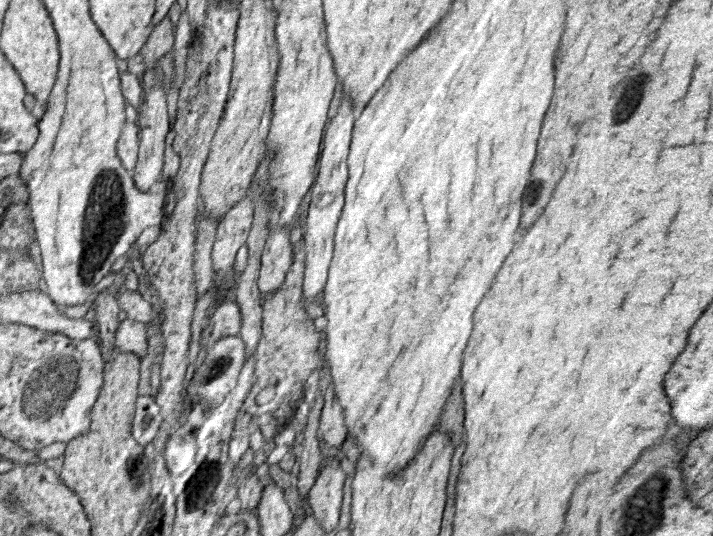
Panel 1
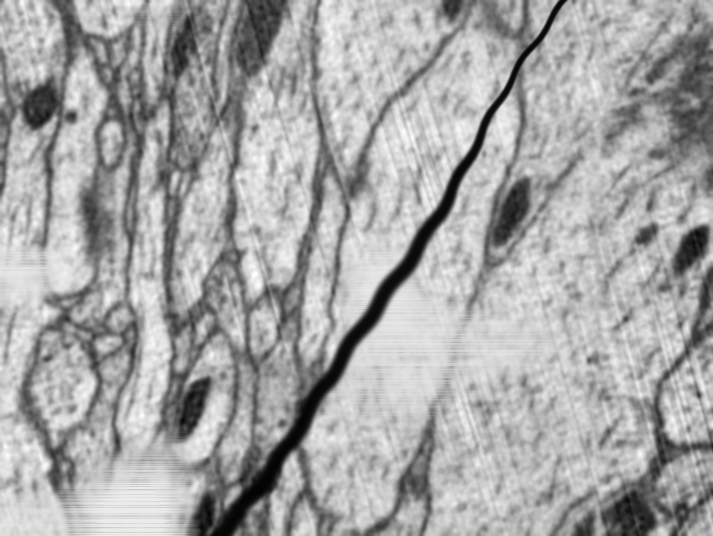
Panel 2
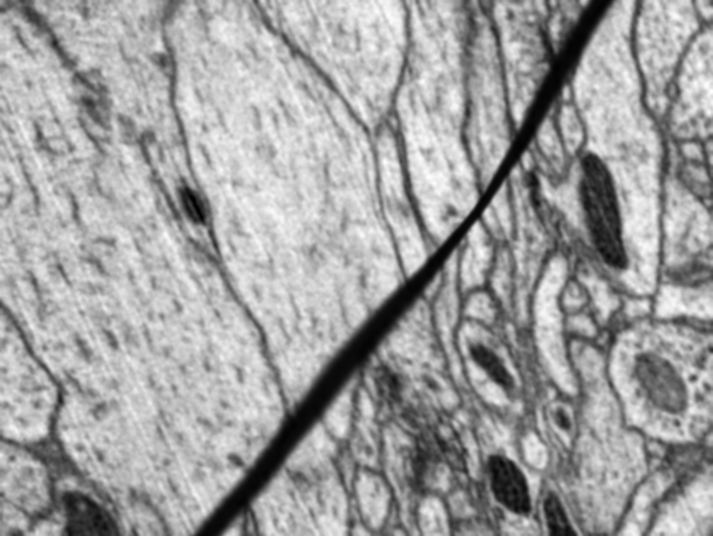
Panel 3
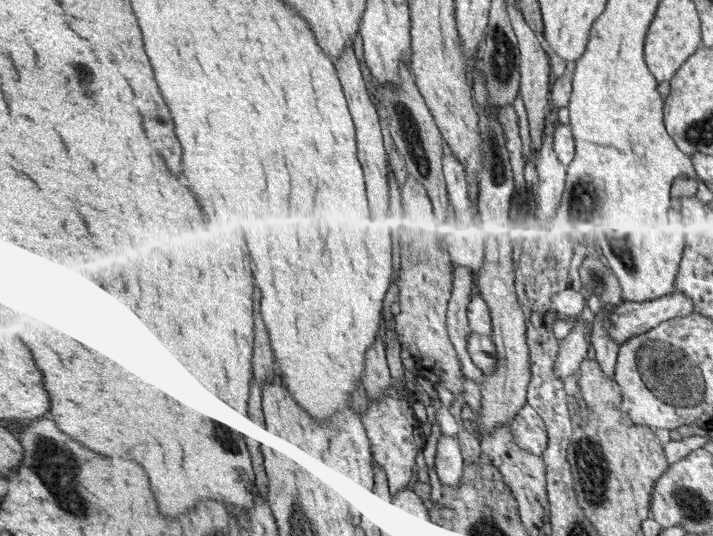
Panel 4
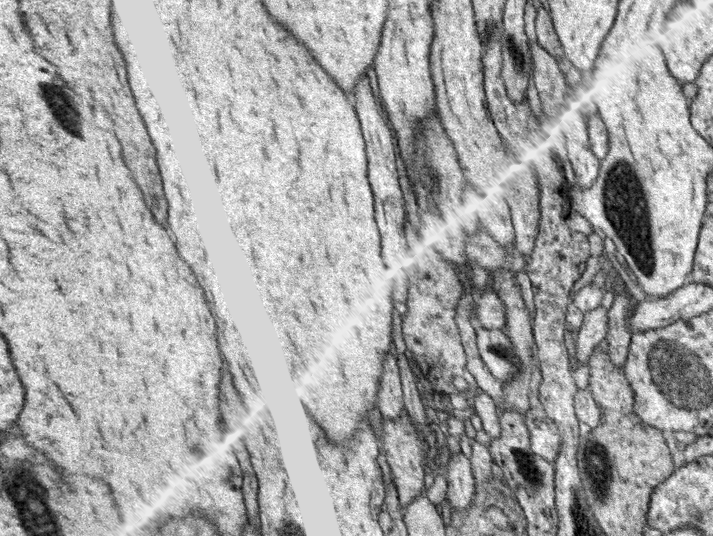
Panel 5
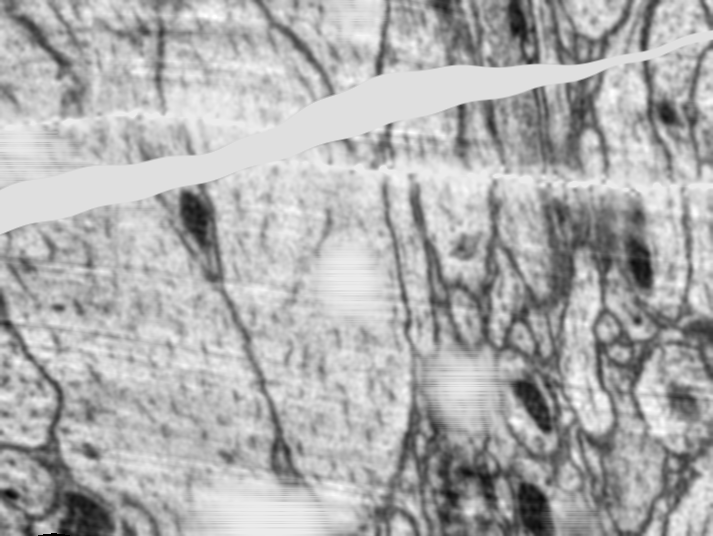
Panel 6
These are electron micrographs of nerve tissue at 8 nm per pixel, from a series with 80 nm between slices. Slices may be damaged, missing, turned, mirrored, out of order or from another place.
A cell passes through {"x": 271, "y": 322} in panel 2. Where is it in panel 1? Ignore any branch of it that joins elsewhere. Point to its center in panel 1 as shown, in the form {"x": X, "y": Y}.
{"x": 274, "y": 260}

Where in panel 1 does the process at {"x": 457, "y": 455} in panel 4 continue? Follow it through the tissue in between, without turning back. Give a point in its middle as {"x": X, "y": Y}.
{"x": 273, "y": 515}

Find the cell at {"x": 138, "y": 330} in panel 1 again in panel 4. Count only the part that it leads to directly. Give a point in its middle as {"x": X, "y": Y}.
{"x": 576, "y": 348}

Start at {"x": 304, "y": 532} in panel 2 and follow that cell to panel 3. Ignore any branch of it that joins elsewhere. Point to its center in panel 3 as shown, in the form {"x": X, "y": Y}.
{"x": 375, "y": 497}

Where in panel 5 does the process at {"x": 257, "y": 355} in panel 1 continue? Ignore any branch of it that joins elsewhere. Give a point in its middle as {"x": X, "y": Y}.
{"x": 430, "y": 333}

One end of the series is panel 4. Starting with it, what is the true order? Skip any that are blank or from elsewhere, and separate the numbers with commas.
4, 5, 1, 3, 6, 2

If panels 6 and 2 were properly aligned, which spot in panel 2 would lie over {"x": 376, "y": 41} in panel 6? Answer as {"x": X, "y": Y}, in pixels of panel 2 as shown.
{"x": 327, "y": 72}

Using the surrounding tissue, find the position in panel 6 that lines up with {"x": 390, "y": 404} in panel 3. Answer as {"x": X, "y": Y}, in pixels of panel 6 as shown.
{"x": 425, "y": 439}

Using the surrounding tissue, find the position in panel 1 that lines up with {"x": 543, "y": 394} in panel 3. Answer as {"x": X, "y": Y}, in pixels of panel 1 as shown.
{"x": 159, "y": 401}

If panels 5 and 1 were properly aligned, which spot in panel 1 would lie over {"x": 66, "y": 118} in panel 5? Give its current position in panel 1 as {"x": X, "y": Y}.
{"x": 625, "y": 107}

